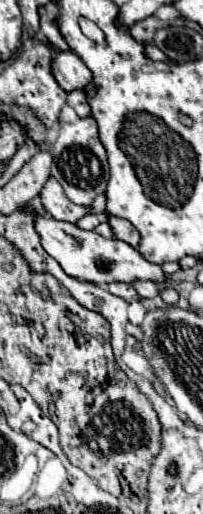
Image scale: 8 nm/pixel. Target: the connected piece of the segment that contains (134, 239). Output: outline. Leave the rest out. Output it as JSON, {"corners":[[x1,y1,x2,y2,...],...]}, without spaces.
{"corners":[[110,217,110,227,114,231,114,237,118,237,120,241,126,241,128,245,138,247,138,231,134,231,134,225,130,225,130,221,122,221,120,217]]}

